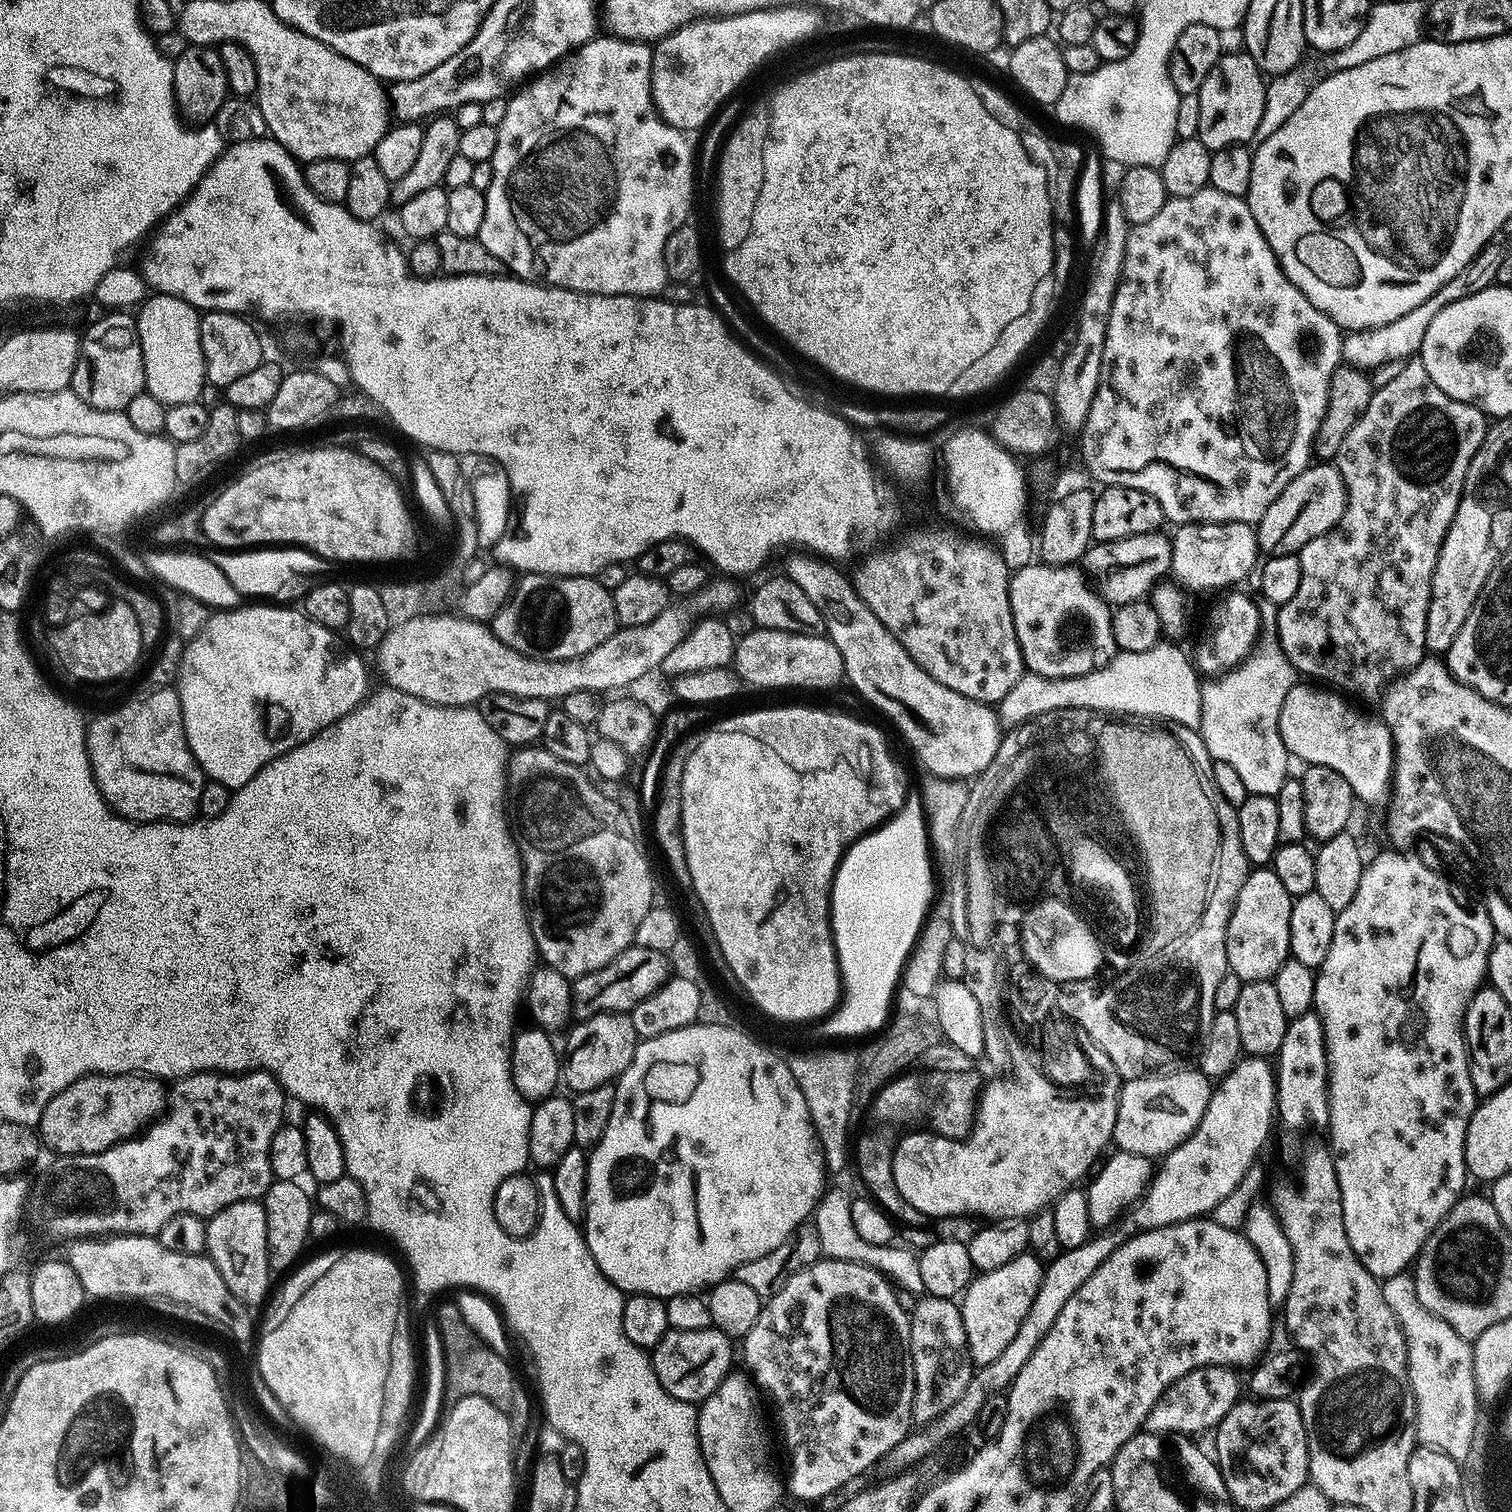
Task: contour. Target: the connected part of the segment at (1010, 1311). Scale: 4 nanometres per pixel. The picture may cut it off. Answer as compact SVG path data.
M1025 1254L1014 1258L1014 1262L1006 1262L1006 1266L998 1270L977 1275L964 1289L960 1313L966 1330L966 1356L971 1363L973 1360L976 1366L983 1366L994 1362L994 1358L1014 1342L1014 1334L1018 1334L1018 1326L1034 1302L1041 1275L1041 1261Z

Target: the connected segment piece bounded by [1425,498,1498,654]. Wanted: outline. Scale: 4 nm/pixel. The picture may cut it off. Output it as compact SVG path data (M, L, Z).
M1466 498L1464 504L1459 504L1442 550L1439 552L1431 584L1425 644L1425 647L1434 654L1447 653L1458 630L1465 624L1476 596L1485 584L1485 578L1489 576L1497 562L1497 553L1492 553L1490 548L1494 543L1494 536L1488 533L1486 522L1478 522L1478 510L1480 508L1470 498Z

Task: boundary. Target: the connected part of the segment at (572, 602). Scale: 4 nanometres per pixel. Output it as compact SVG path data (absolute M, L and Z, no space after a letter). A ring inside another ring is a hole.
M528 574L523 577L524 581L515 585L514 591L504 608L498 615L490 621L490 627L498 639L506 646L510 646L514 650L518 650L524 656L534 660L569 660L570 658L578 658L584 656L590 650L594 650L598 646L602 646L602 642L609 640L615 632L618 631L618 621L616 618L616 607L612 601L612 593L607 592L601 584L590 576L558 576L549 578L543 574Z

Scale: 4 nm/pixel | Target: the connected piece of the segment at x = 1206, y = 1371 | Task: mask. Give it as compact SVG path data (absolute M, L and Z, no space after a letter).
M1220 1366L1211 1368L1196 1368L1190 1374L1186 1374L1180 1380L1175 1380L1169 1388L1160 1396L1160 1401L1153 1405L1142 1428L1145 1433L1157 1434L1156 1432L1184 1432L1180 1434L1192 1434L1188 1432L1200 1432L1203 1428L1215 1429L1222 1417L1233 1408L1241 1399L1240 1384L1236 1381L1237 1373Z

